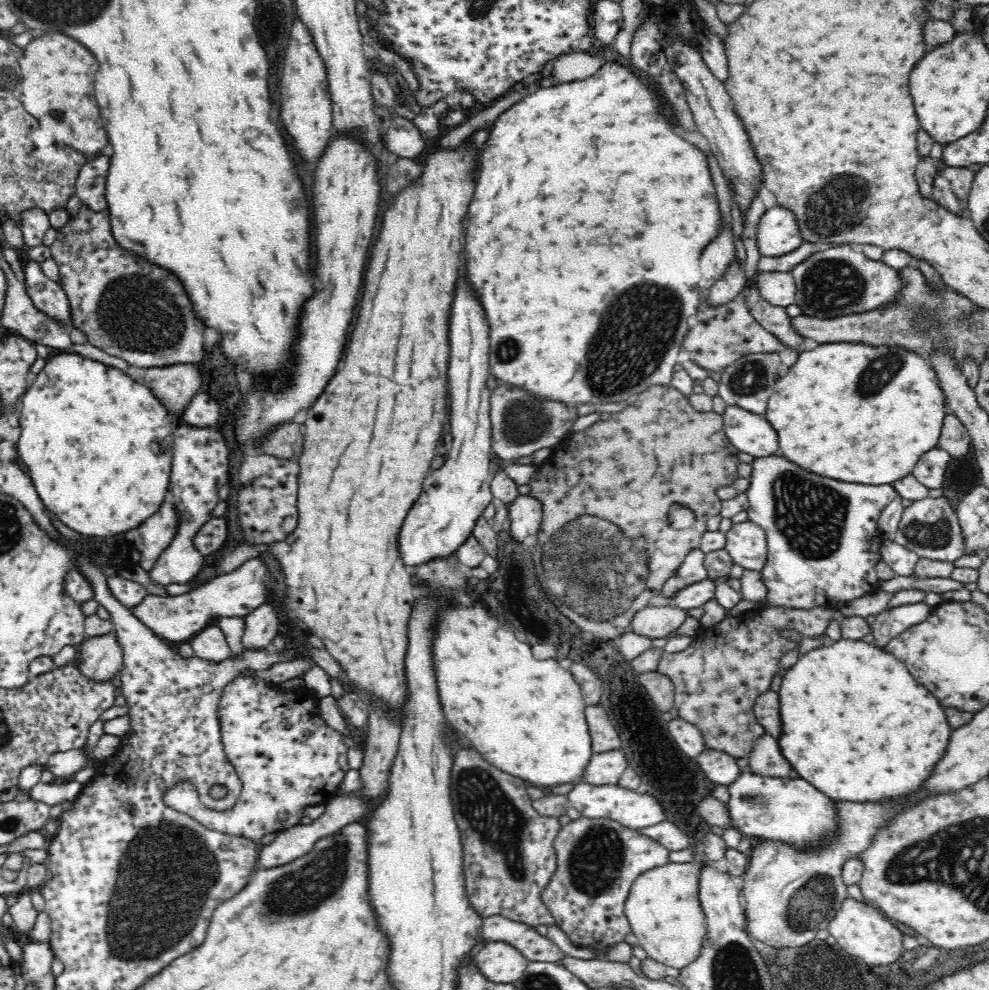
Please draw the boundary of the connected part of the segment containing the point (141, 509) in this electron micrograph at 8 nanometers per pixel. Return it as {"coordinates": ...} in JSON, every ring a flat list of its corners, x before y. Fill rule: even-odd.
{"coordinates":[[71,351,56,353,56,355,48,357,43,368,44,370,36,378,32,378,34,382,27,386,21,396,18,407,20,436,16,444,19,456,28,464,28,468,32,472,32,480,34,480,34,486,36,486,40,498,66,526,90,538,108,539,138,526,142,520,146,520,150,514,154,514,160,508,160,504,166,496,166,490,168,490,170,468,172,468,172,444,174,444,174,438,170,434,170,430,174,430,170,412,166,412,158,404,158,400,150,394,150,390,144,384,132,380,130,376,124,376,120,370,116,370,112,366,106,366,102,362,83,357,78,353]]}

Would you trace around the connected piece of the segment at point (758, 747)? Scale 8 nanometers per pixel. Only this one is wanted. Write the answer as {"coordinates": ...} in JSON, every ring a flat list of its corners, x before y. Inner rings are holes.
{"coordinates":[[766,733,754,741,748,760,747,770,760,776,783,778,790,772,790,764,782,758,778,742]]}

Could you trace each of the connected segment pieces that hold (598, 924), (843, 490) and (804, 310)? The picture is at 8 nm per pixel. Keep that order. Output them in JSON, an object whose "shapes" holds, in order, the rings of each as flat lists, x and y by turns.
{"shapes":[[[580,817,576,820,571,820,568,824,561,826,561,829,554,839,553,845,556,853,557,869,556,872,554,872,554,876,552,876,552,880,550,880,550,884,548,884,548,888,542,892,542,901,544,901,546,906,548,906,548,909,552,911,552,915,554,915,556,921,558,921,558,926,560,926,573,944,578,944,576,945,578,947,591,948,594,954,600,958,600,956,607,952,610,945,621,943,624,941,624,937,631,932,631,926,629,925,623,910,632,883,638,878,638,875,641,875,643,872,652,870,652,868,664,866,664,864,668,862,671,850,668,850,668,848,660,844,660,842,650,838,646,833,628,828,627,826,620,824,620,822,608,817,595,819]],[[777,454,757,458,752,464,753,474,748,495,748,519,762,527,767,538,765,565,759,570,768,596,761,608,774,607,784,611,810,611,819,607,839,607,877,589,875,566,880,562,881,541,878,520,882,510,899,497,888,484,866,486,830,480,800,468,798,464]],[[840,244,824,251,812,254,808,260,798,264,791,271,796,283,795,305,799,307,800,314,824,320,824,318,842,318,848,314,864,314,872,310,882,310,896,304,906,288,906,281,902,271,888,266,882,260,872,260,863,252,855,252,849,245]]]}

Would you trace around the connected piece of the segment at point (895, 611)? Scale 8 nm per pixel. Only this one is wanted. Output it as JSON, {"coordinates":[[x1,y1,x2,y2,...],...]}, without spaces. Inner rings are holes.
{"coordinates":[[925,602,887,608,881,614,878,614,871,624,871,633,876,641,875,645,881,649,884,648,892,638,896,638,907,628,928,620,933,612,934,608,928,606]]}

